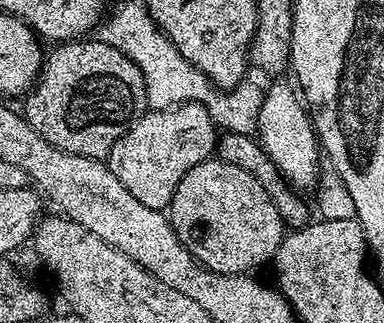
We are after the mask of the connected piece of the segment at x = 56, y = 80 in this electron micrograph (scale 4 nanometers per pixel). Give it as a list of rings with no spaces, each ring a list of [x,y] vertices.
[[[70,40],[62,42],[52,47],[53,51],[48,51],[47,57],[43,62],[43,69],[35,83],[28,91],[27,97],[24,99],[25,110],[23,116],[31,124],[31,128],[35,128],[35,132],[39,132],[39,136],[43,136],[43,140],[47,140],[55,148],[66,150],[72,154],[79,156],[87,156],[88,158],[108,159],[111,148],[133,127],[134,122],[146,113],[147,103],[145,101],[145,85],[143,84],[143,72],[139,72],[137,65],[130,60],[123,52],[119,52],[119,48],[111,48],[111,44],[94,40],[94,42],[85,42],[89,40]]]

